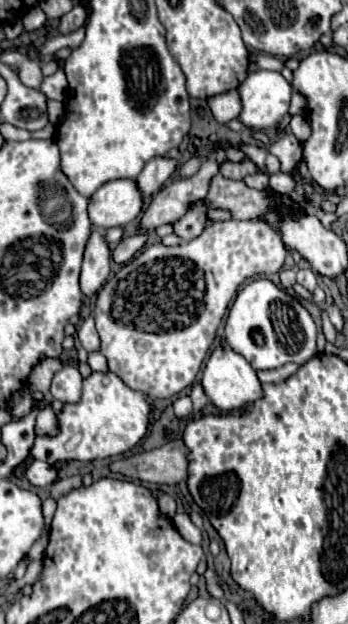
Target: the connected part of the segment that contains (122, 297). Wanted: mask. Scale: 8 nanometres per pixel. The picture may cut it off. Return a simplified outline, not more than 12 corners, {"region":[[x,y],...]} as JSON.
{"region":[[271,225],[145,247],[97,295],[127,387],[191,387],[239,285],[277,273]]}

